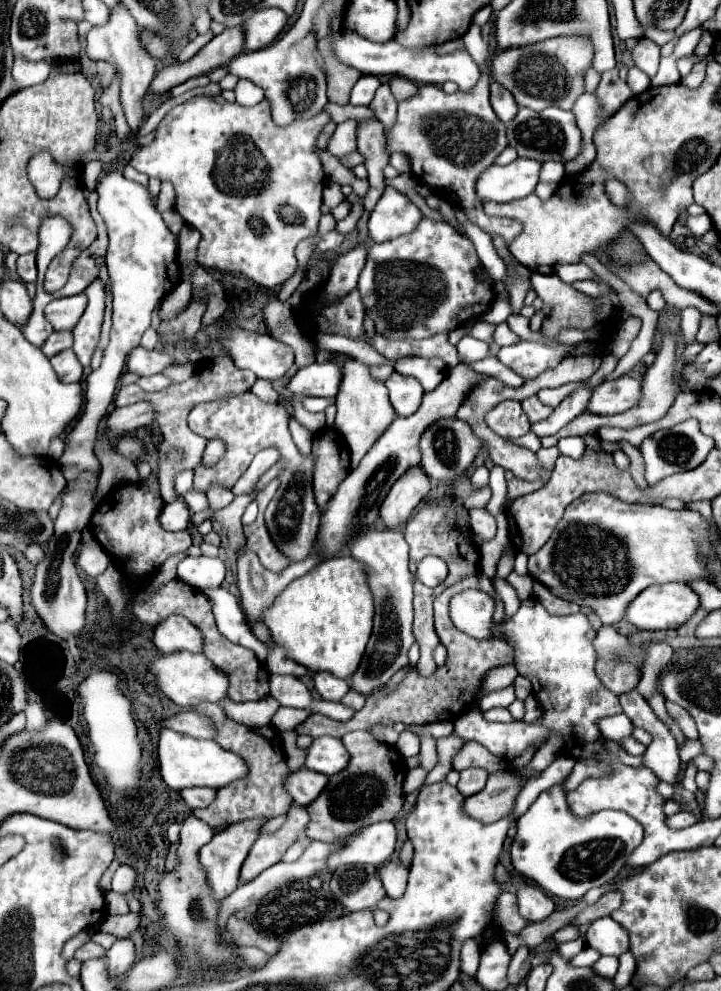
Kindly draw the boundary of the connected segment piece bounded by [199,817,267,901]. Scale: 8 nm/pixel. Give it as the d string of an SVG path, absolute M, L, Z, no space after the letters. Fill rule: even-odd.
M255 817L255 819L247 819L247 821L241 821L241 823L233 823L229 827L225 827L221 833L215 833L213 839L201 847L199 851L199 857L201 857L201 863L207 871L207 879L209 879L209 885L215 893L215 899L225 899L229 893L233 893L233 889L237 889L239 885L239 869L251 849L251 845L255 843L255 839L261 835L261 827L267 819L265 817Z

